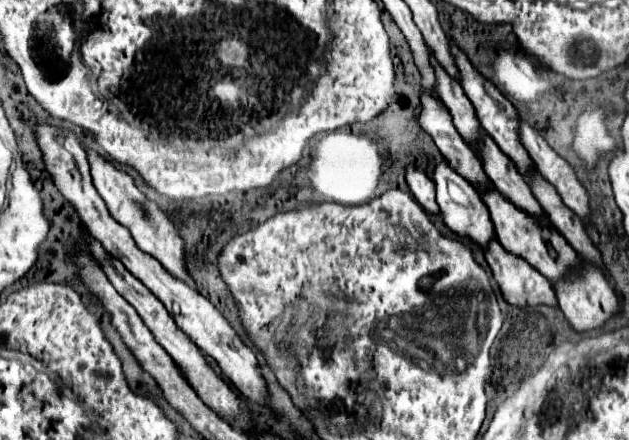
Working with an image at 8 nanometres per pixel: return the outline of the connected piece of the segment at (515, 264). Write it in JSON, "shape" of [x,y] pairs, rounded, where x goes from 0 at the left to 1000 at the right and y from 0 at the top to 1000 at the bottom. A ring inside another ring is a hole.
{"shape":[[[781,545],[774,555],[771,591],[774,591],[787,636],[793,641],[793,655],[797,655],[797,664],[800,664],[800,673],[803,673],[803,682],[809,691],[819,691],[819,695],[851,695],[851,691],[882,695],[886,691],[886,677],[882,677],[882,664],[876,655],[876,641],[857,614],[841,605],[841,595],[835,595],[828,582],[819,582],[812,573],[806,573],[790,545]]]}

